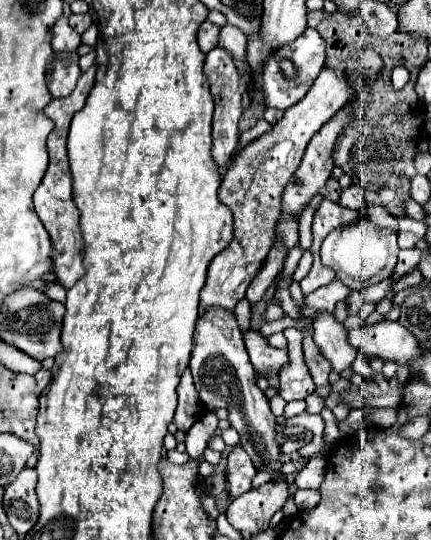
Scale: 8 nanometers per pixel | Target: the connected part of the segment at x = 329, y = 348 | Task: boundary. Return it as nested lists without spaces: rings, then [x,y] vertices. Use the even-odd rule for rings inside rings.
[[[320,311],[312,327],[314,327],[314,343],[322,351],[322,355],[330,361],[332,371],[342,373],[346,369],[352,369],[356,361],[356,349],[350,347],[342,323],[338,323],[334,315]]]

